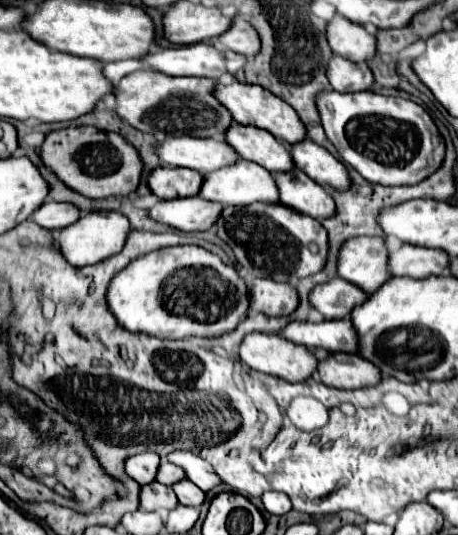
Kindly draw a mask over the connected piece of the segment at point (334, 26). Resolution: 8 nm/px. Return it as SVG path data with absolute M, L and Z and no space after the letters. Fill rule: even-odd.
M335 17L327 25L327 41L335 55L341 55L355 63L375 57L375 35L367 33L365 27L345 17Z

